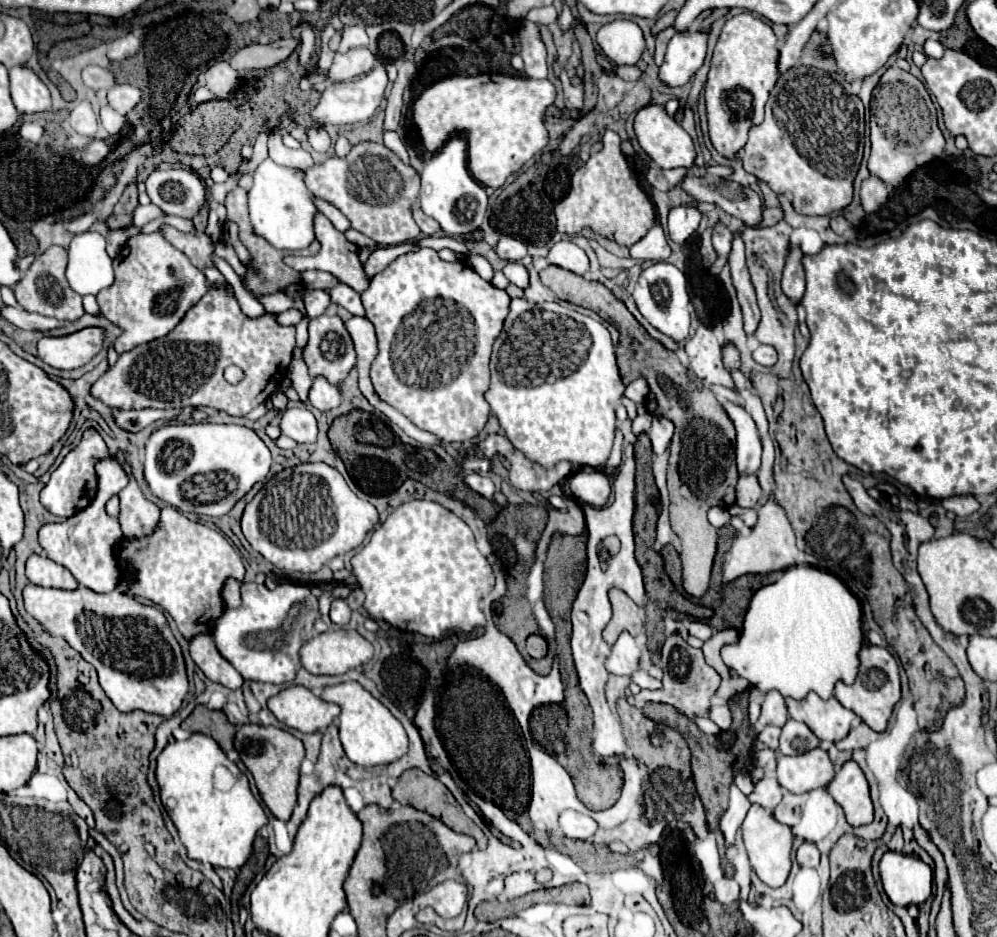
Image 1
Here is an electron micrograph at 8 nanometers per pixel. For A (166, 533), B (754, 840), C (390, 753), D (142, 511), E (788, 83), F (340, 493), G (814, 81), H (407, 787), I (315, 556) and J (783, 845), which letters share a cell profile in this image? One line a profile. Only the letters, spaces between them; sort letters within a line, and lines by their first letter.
A
B J
C
D
E G
F I
H

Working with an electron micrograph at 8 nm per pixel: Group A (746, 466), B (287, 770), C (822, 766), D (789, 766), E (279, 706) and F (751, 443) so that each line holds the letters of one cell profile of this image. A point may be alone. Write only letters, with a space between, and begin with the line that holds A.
A F
B
C D
E

